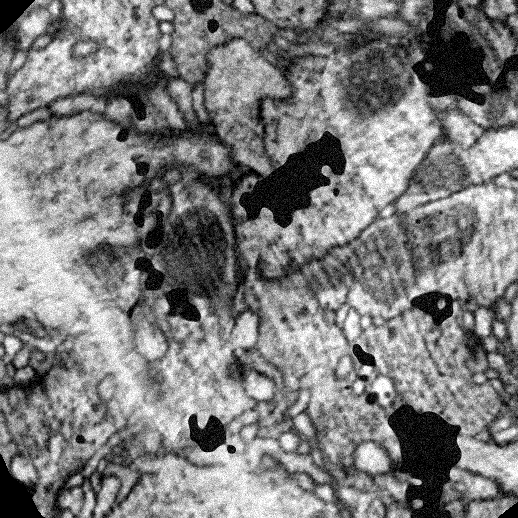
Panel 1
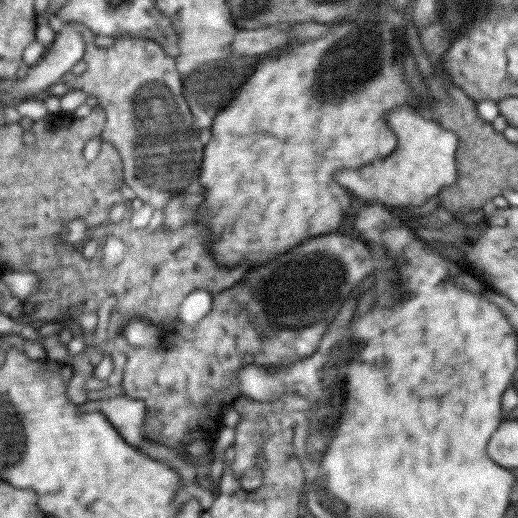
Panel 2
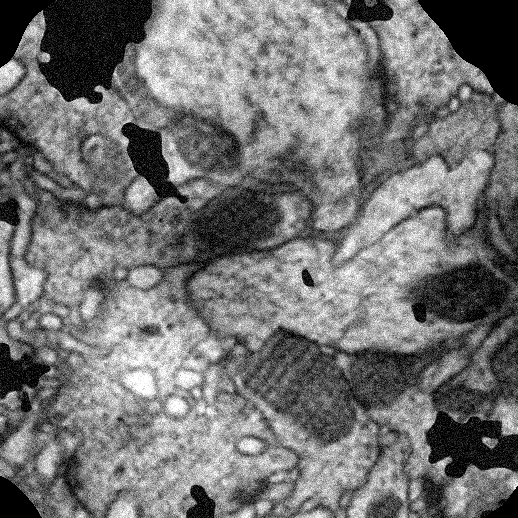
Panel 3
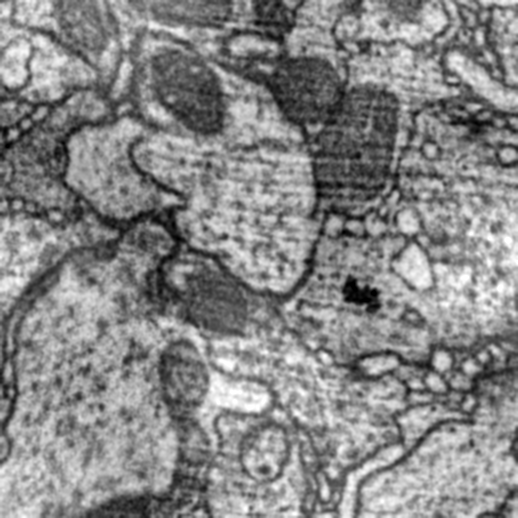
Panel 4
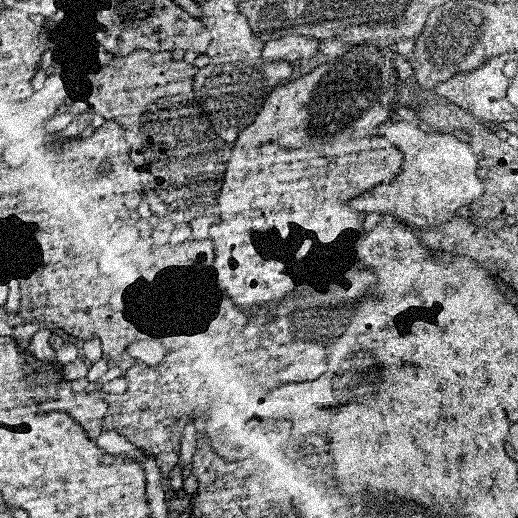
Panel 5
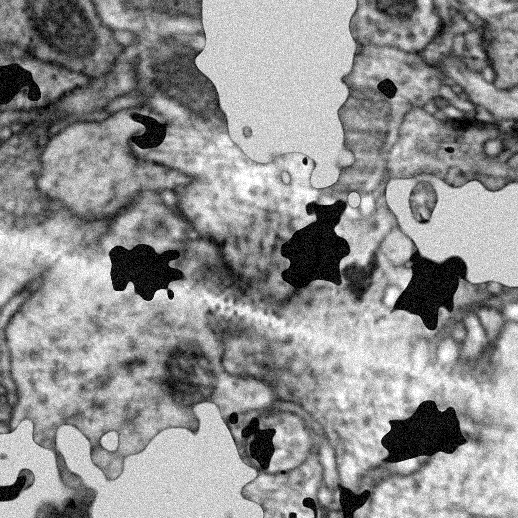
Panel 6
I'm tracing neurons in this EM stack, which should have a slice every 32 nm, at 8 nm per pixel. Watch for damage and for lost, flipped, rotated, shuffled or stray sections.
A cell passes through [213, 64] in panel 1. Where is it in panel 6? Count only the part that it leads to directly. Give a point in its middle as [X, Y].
[87, 164]

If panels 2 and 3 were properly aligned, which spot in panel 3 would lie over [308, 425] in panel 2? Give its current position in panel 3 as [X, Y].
[170, 135]

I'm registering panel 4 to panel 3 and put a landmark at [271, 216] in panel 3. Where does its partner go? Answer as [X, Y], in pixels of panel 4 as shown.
[192, 281]

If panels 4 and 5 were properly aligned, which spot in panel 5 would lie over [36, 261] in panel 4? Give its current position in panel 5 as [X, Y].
[513, 270]

